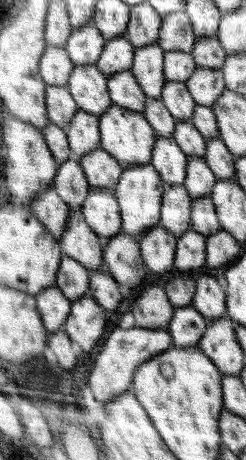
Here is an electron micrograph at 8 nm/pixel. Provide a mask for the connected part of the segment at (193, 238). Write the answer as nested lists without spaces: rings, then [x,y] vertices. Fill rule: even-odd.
[[[192,229],[178,237],[174,267],[184,273],[194,269],[205,271],[206,238],[207,236]]]

